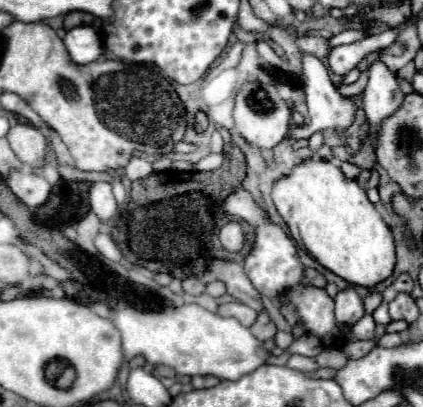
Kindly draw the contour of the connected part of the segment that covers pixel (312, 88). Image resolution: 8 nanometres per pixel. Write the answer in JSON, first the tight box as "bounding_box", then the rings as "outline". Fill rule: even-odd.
{"bounding_box":[292,54,358,140],"outline":[[[306,54],[306,56],[302,58],[302,64],[304,64],[304,66],[302,66],[302,70],[304,70],[302,78],[304,78],[306,104],[308,104],[308,110],[310,110],[310,124],[308,124],[304,130],[300,130],[300,126],[296,126],[296,128],[292,130],[292,138],[296,138],[296,140],[310,138],[314,132],[320,132],[320,130],[338,130],[338,132],[346,130],[346,128],[354,122],[358,102],[352,100],[352,98],[342,96],[342,94],[336,90],[336,86],[334,86],[332,80],[328,78],[326,66],[324,66],[320,60],[316,60],[314,56]]]}

